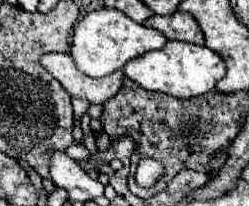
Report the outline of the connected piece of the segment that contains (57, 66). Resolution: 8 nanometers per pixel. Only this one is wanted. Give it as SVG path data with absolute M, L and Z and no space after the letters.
M66 52L44 54L40 58L40 64L62 84L70 96L88 100L90 104L104 104L110 100L120 90L120 80L124 80L122 72L114 72L104 78L88 78L72 64L72 56Z

